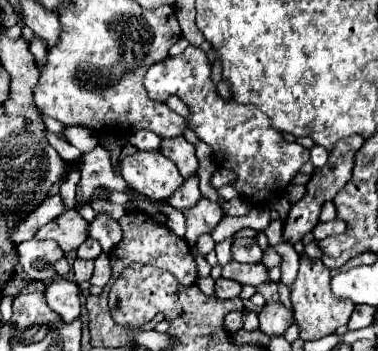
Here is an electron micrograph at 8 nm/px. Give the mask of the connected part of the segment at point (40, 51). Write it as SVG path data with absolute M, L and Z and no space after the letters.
M34 36L32 41L29 43L29 49L34 56L36 63L39 65L44 64L44 59L46 59L47 55L46 43Z

